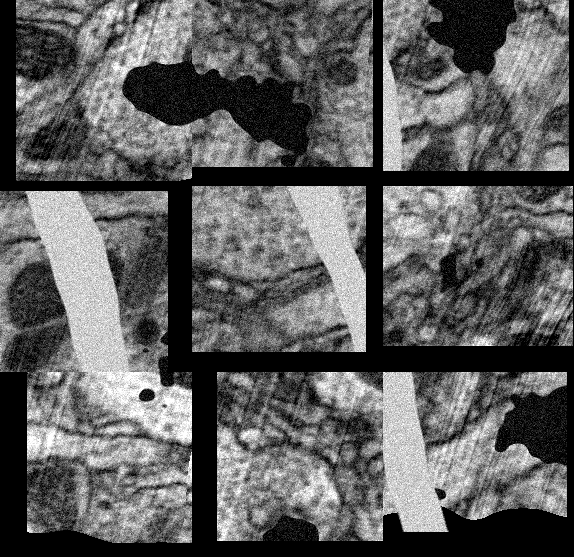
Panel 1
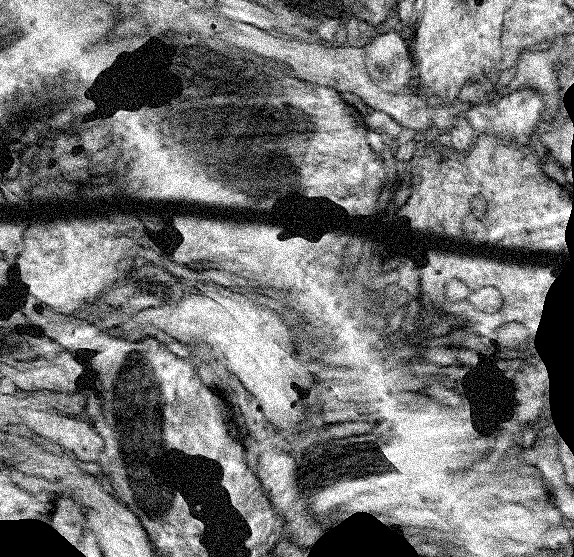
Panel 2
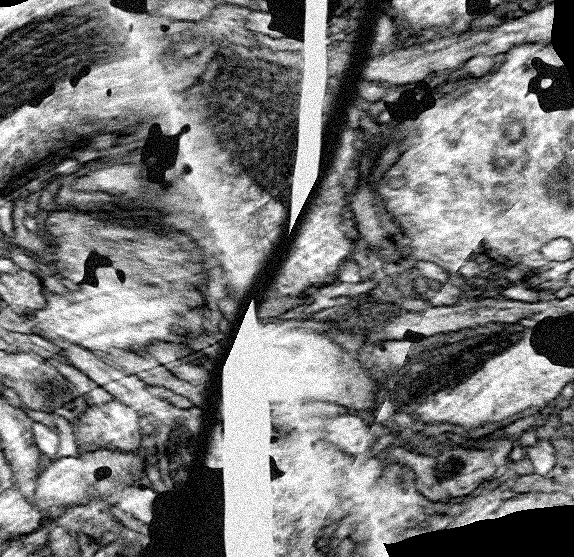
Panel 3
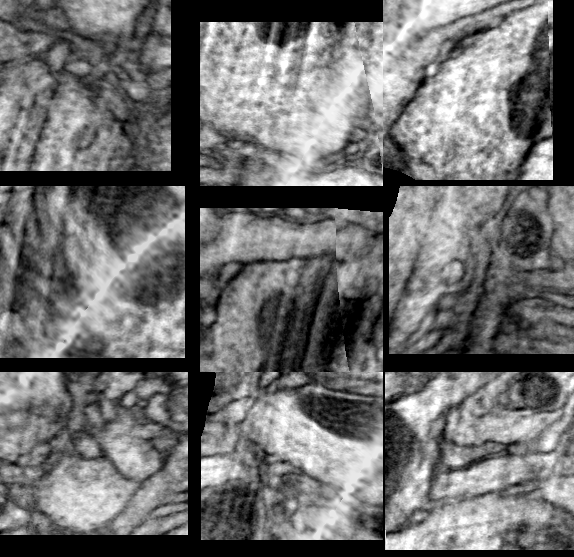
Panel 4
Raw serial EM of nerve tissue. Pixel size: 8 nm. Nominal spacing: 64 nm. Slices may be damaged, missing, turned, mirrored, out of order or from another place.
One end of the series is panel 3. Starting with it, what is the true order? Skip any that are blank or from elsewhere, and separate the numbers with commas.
3, 2, 4, 1

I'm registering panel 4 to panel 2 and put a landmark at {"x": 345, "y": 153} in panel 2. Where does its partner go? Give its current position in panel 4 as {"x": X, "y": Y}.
{"x": 233, "y": 337}

